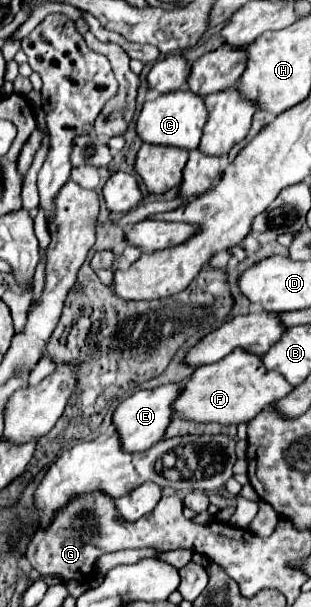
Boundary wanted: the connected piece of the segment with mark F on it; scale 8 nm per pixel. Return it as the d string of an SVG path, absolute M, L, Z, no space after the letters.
M233 350L219 362L197 368L193 376L183 382L181 392L173 402L173 414L187 422L241 424L249 422L263 406L281 400L291 390L293 386L279 372L269 372L259 356L247 356L247 352Z

